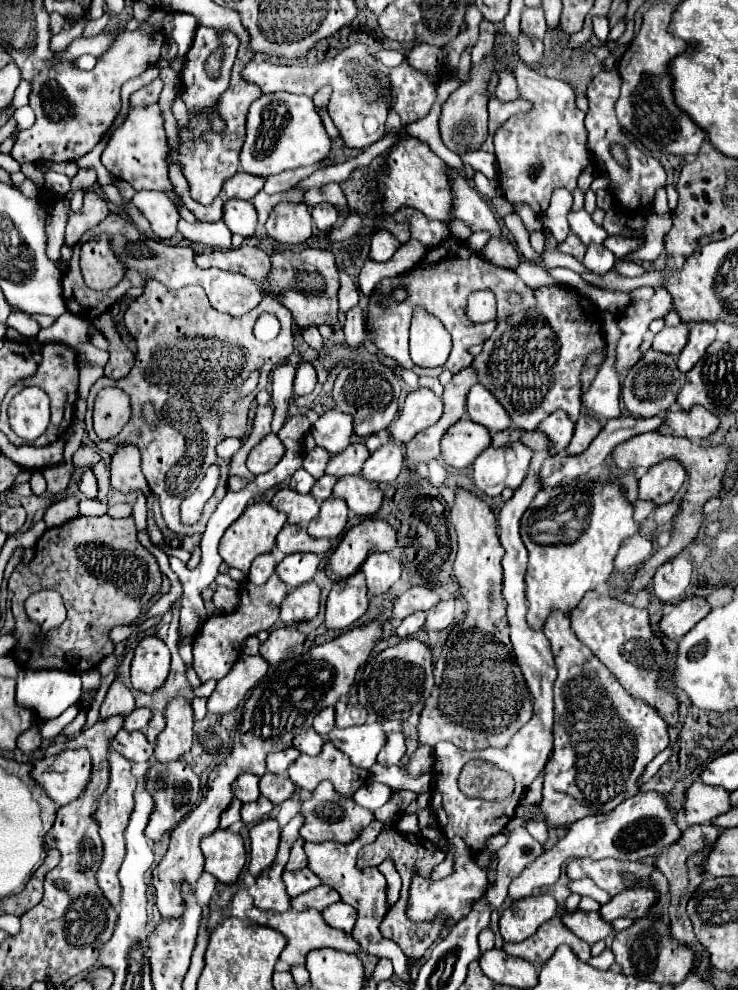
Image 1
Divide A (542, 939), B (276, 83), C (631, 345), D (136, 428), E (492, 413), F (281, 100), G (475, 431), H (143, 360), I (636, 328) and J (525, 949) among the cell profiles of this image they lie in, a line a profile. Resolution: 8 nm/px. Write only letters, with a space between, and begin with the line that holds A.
A J
B
C I
D H
E
F
G

